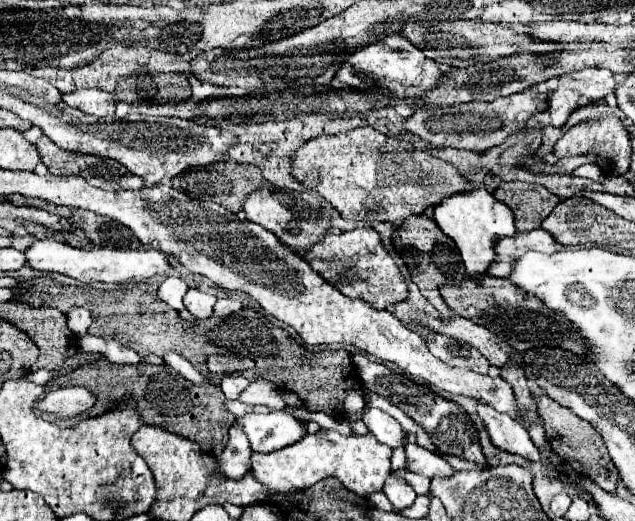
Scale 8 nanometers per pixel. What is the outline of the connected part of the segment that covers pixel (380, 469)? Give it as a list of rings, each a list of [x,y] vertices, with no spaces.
[[[318,431],[316,435],[306,435],[302,441],[290,445],[290,447],[284,447],[280,451],[274,451],[274,453],[266,453],[266,455],[260,455],[260,457],[252,457],[252,473],[254,477],[258,477],[258,481],[264,481],[264,485],[272,491],[272,495],[286,495],[286,493],[292,493],[292,491],[298,491],[298,489],[308,489],[310,485],[322,481],[324,477],[336,477],[342,481],[342,485],[362,497],[370,495],[370,493],[376,493],[376,491],[382,491],[384,487],[384,481],[386,477],[390,475],[390,457],[392,457],[392,449],[386,449],[386,445],[378,443],[376,437],[372,433],[368,435],[340,435],[336,431]]]

